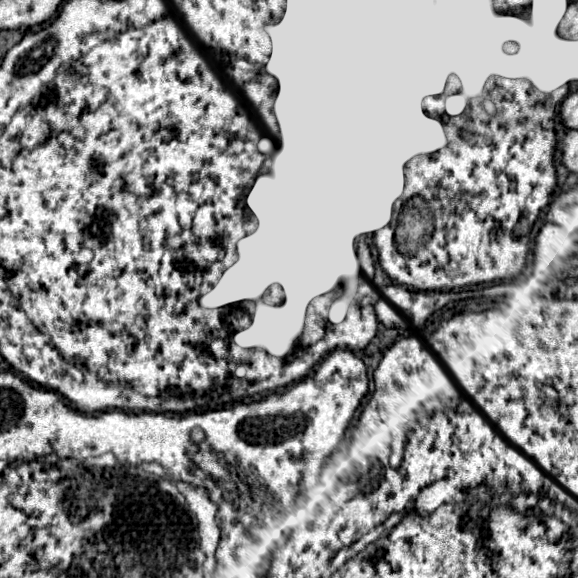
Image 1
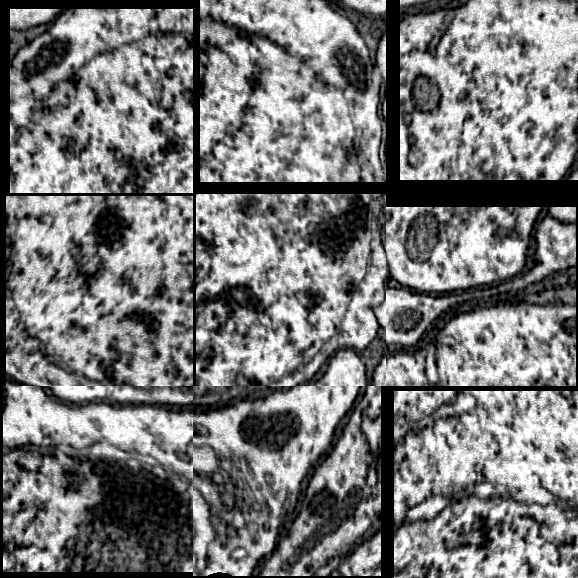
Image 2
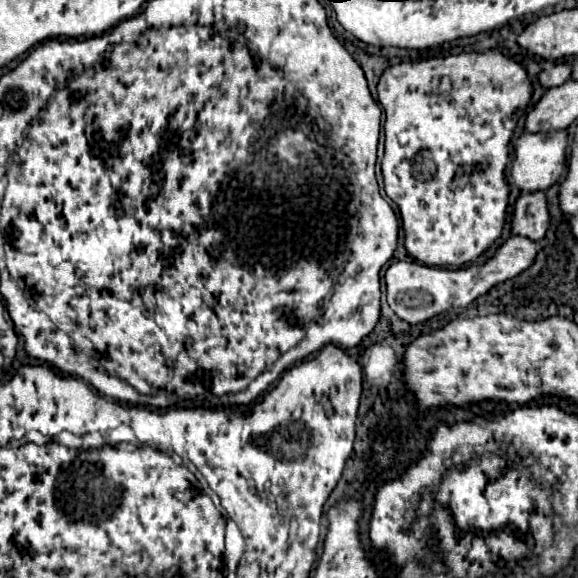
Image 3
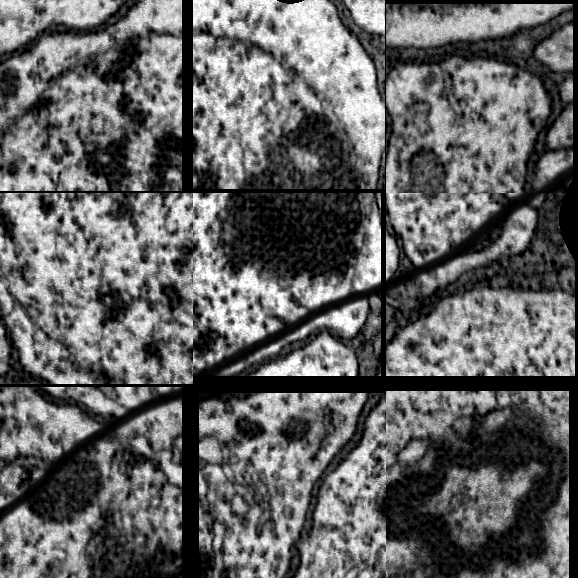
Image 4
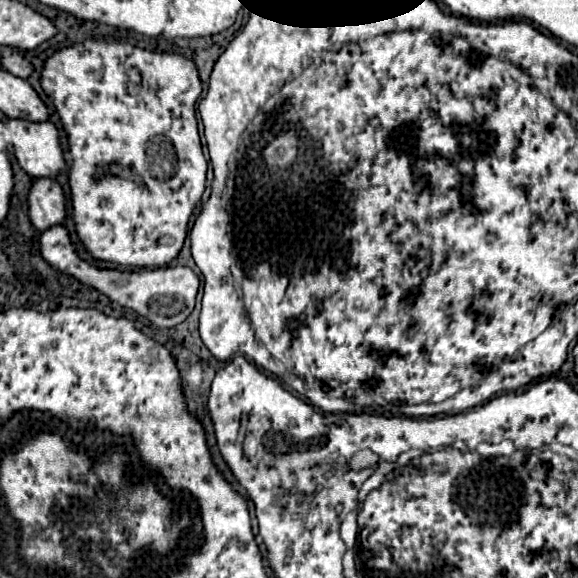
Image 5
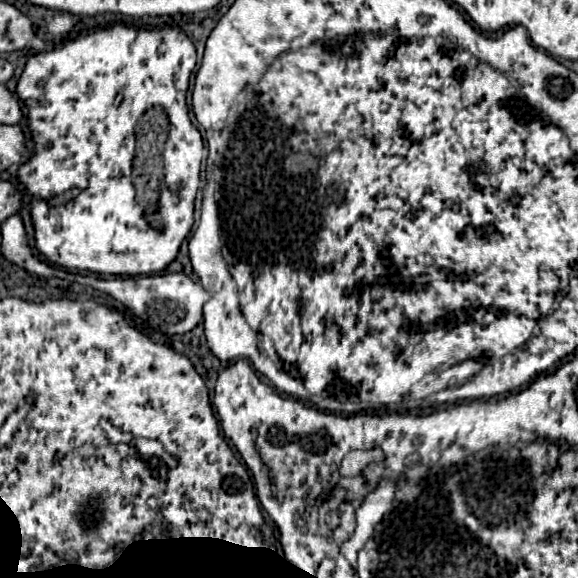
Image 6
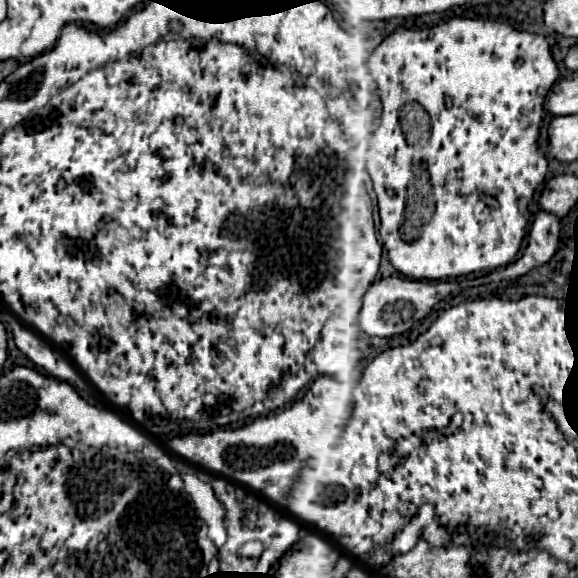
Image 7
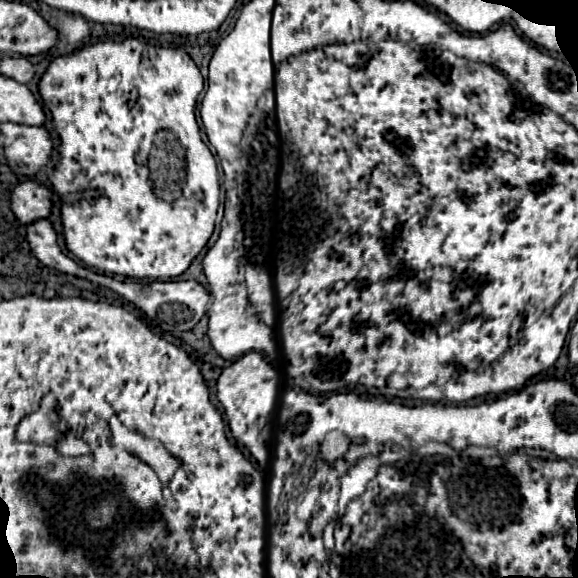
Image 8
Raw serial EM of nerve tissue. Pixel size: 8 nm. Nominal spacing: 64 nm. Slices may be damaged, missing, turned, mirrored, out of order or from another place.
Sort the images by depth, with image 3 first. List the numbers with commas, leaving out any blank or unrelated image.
3, 5, 4, 8, 6, 7, 1, 2

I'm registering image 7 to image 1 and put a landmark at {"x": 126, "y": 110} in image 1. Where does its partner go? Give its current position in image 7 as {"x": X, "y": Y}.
{"x": 116, "y": 132}

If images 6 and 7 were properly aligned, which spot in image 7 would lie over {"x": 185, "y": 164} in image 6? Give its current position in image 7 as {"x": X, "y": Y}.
{"x": 386, "y": 172}

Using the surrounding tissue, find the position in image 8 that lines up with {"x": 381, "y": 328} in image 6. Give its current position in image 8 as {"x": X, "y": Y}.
{"x": 377, "y": 318}

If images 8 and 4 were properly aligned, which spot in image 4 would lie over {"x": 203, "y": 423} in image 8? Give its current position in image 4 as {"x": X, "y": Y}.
{"x": 381, "y": 420}

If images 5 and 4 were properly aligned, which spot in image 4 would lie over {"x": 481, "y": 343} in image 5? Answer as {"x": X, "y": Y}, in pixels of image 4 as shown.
{"x": 106, "y": 344}

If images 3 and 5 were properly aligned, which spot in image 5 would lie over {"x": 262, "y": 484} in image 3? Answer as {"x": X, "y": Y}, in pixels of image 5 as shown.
{"x": 314, "y": 480}

